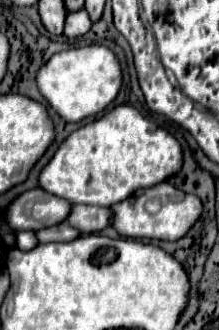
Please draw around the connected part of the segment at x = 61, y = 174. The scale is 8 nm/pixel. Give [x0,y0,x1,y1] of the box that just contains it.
[41,105,183,205]

